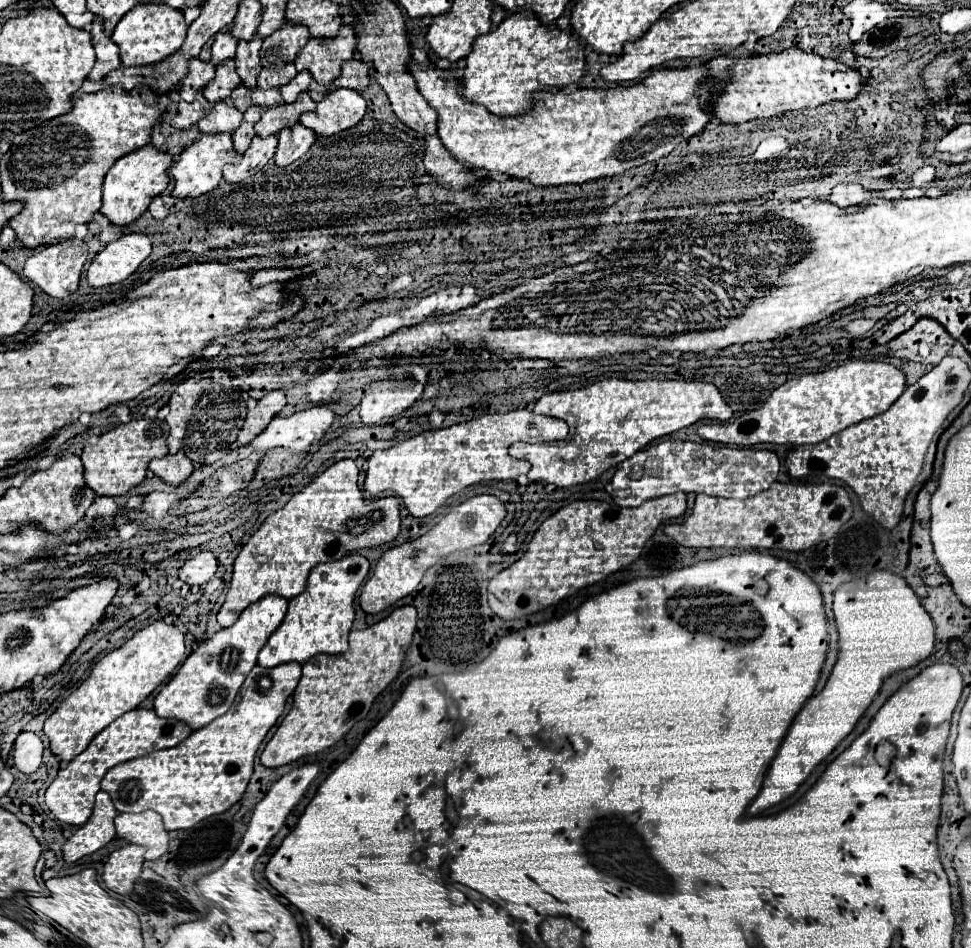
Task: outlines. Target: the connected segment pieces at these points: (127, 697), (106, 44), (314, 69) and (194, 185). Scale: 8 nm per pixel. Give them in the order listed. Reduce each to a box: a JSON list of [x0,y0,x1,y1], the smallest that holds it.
[[44,621,184,761],[88,17,122,81],[296,25,356,85],[170,133,242,197]]

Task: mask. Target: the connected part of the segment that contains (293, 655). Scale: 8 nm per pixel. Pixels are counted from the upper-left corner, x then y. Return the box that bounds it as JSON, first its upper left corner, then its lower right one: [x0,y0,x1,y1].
[258,555,370,667]

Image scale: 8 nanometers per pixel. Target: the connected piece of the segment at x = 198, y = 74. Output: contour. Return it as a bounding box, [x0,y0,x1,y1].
[180,57,214,101]

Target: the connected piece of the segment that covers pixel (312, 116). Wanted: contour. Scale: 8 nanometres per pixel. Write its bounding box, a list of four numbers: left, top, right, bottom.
[300,89,366,135]

